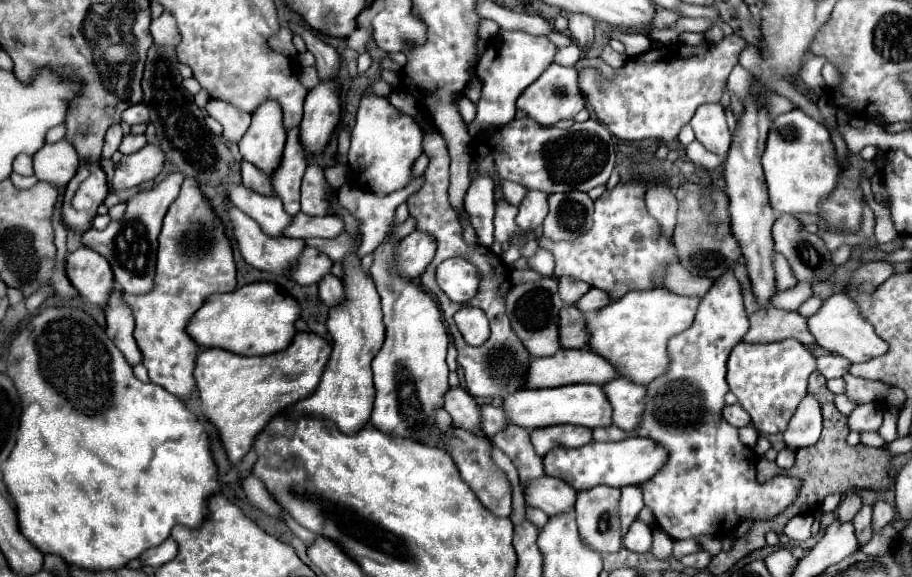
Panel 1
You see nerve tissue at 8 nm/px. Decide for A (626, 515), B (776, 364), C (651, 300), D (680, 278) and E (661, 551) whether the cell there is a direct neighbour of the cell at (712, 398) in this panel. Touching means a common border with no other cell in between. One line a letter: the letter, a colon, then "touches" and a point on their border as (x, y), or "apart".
A: touches (642, 495)
B: touches (726, 366)
C: touches (667, 343)
D: touches (708, 290)
E: touches (664, 531)

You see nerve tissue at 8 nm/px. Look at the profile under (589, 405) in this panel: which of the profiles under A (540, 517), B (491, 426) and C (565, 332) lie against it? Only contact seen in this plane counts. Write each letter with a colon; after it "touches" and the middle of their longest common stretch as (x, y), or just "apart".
A: apart
B: touches (504, 413)
C: apart

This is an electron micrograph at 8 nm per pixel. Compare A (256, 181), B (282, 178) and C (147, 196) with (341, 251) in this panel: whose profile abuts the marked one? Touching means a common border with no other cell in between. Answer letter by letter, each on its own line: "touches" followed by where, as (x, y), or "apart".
A: apart
B: apart
C: apart

